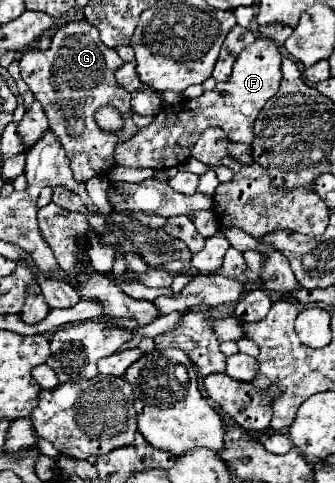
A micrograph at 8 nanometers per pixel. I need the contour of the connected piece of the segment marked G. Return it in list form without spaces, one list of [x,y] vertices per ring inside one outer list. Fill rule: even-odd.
[[[70,21],[62,25],[46,51],[30,49],[20,57],[20,75],[34,91],[34,97],[42,103],[50,131],[60,139],[68,153],[74,177],[86,183],[92,177],[100,177],[110,171],[114,163],[116,145],[132,139],[138,127],[130,119],[130,93],[116,83],[114,73],[124,65],[120,55],[100,41],[98,29],[88,21]],[[112,105],[122,117],[126,117],[126,127],[118,133],[104,133],[94,123],[94,111]]]

